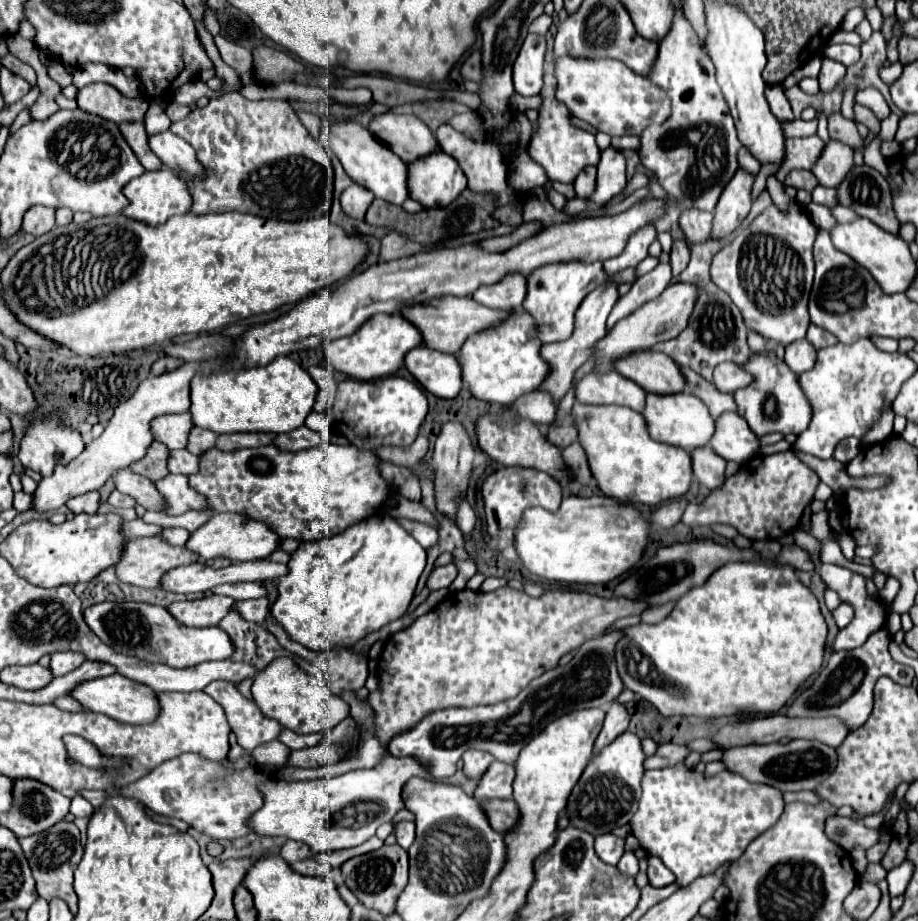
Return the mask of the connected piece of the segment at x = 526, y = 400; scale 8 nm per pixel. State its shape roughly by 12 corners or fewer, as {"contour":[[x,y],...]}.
{"contour":[[529,392],[515,406],[535,424],[555,420],[557,402],[547,392]]}

